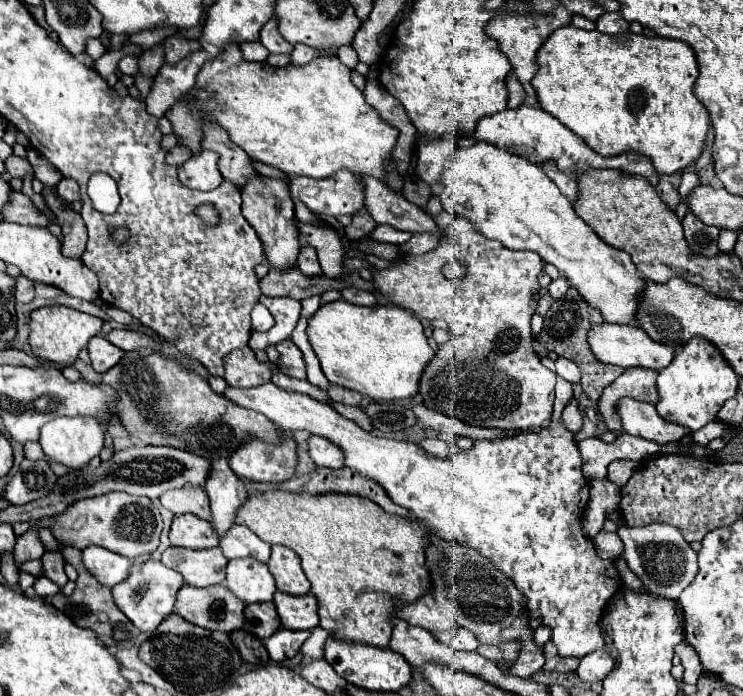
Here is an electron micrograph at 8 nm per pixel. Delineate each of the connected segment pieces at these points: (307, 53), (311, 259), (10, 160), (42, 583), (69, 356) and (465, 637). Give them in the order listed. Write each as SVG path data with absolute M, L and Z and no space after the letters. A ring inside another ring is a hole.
M294 44L294 52L292 52L292 64L296 66L302 66L302 64L308 64L312 58L320 56L320 50L316 48L310 48L306 44Z
M304 246L304 248L300 250L298 268L300 268L306 276L320 276L320 274L322 274L320 264L318 264L318 258L316 258L316 252L314 252L312 246Z
M14 154L6 158L6 168L8 168L8 174L10 174L10 176L18 176L18 178L26 176L28 172L32 172L30 162L28 162L26 158L18 158L18 156L14 156Z
M38 578L38 582L34 584L34 590L38 596L46 598L46 596L54 596L60 592L60 588L54 582L50 582L48 578Z
M48 306L38 308L32 312L30 320L30 348L36 358L54 362L54 364L66 364L72 366L78 358L78 352L88 344L92 336L96 336L102 330L102 320L66 306Z
M458 628L458 630L454 632L454 638L452 638L450 646L452 646L454 650L476 650L476 648L478 648L478 640L476 640L476 636L474 636L470 630Z

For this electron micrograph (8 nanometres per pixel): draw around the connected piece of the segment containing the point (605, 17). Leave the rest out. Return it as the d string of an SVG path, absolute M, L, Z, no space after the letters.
M606 12L596 20L596 30L604 34L620 34L620 32L626 32L628 28L630 24L622 18L620 12Z

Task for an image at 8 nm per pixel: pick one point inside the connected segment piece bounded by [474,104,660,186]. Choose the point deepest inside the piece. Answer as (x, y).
(528, 131)

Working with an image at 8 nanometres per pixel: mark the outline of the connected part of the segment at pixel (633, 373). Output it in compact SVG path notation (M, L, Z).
M630 368L630 370L624 370L624 374L618 380L614 380L614 384L604 388L604 394L598 402L598 410L610 432L622 430L622 420L618 420L618 412L616 412L618 400L630 396L634 400L646 400L652 404L658 402L656 376L658 372L654 370Z

